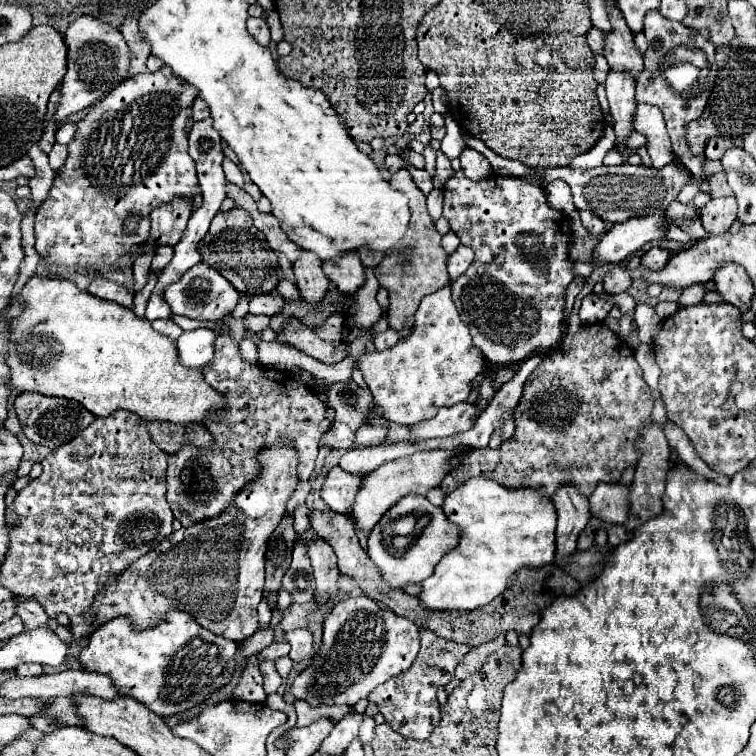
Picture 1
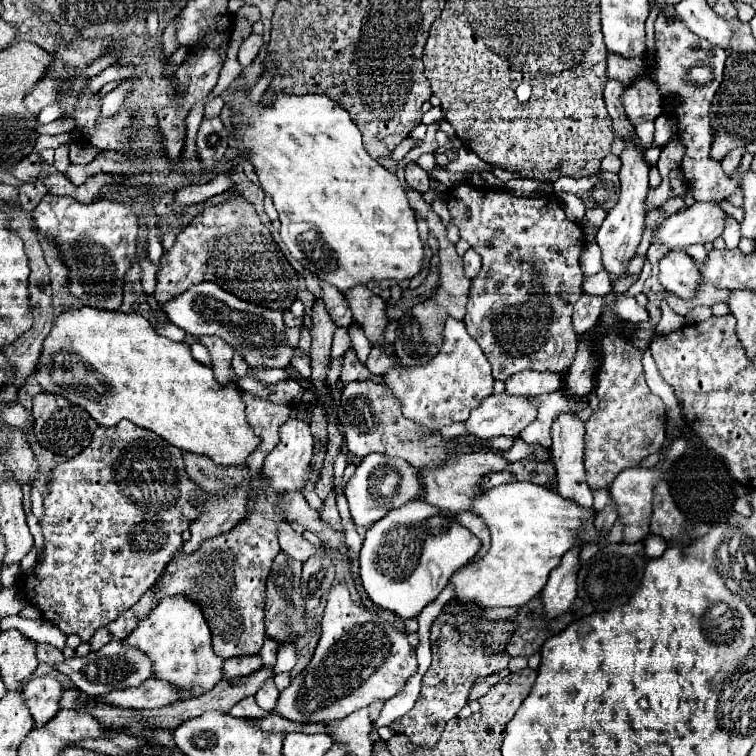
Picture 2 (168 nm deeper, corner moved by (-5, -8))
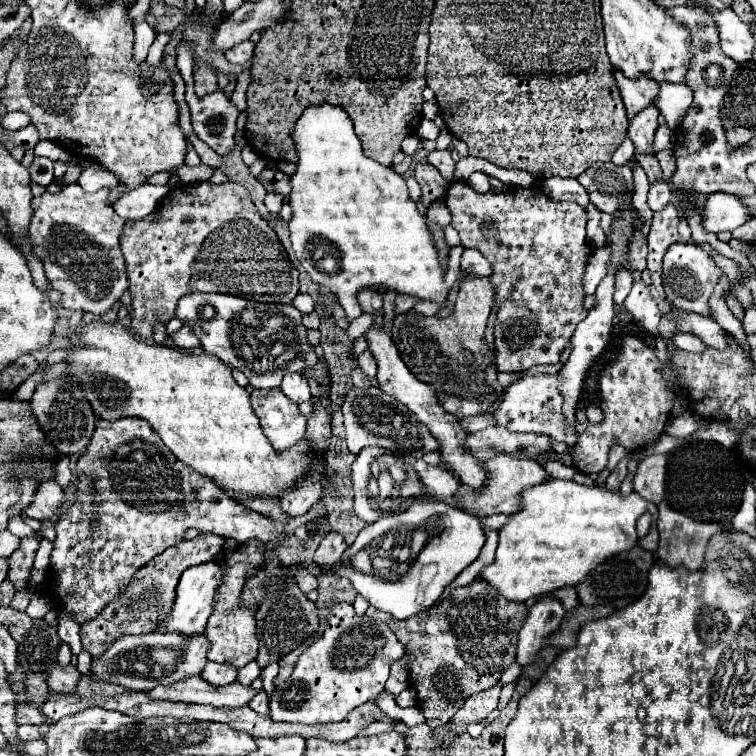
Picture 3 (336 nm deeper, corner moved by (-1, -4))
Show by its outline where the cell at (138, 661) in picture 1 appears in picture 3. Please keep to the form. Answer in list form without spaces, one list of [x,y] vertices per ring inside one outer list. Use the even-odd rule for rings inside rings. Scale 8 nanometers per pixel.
[[[204,562],[200,566],[192,566],[188,570],[182,572],[178,588],[176,588],[176,598],[172,604],[172,610],[166,614],[164,620],[160,620],[156,624],[156,632],[176,632],[182,634],[186,638],[192,636],[202,636],[206,630],[206,622],[208,616],[212,612],[214,606],[214,592],[220,584],[220,576],[222,576],[222,568],[218,568],[216,562]]]

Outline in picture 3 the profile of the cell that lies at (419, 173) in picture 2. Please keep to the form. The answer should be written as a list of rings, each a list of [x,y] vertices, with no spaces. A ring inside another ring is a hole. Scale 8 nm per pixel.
[[[416,164],[414,178],[422,188],[422,202],[432,204],[447,192],[448,182],[440,176],[440,172],[430,164]]]

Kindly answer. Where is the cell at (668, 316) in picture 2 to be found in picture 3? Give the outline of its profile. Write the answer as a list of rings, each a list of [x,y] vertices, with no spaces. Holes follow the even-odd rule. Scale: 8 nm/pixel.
[[[678,332],[678,334],[674,334],[672,342],[674,342],[676,348],[688,350],[688,352],[702,352],[702,350],[706,348],[706,344],[704,344],[700,338],[692,336],[692,334],[680,334],[680,332]]]

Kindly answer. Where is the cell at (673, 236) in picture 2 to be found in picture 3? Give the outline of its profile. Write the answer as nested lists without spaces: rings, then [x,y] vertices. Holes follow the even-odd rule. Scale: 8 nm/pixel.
[[[712,192],[702,206],[702,230],[718,234],[726,230],[734,230],[750,220],[750,212],[742,206],[742,202],[726,192]]]

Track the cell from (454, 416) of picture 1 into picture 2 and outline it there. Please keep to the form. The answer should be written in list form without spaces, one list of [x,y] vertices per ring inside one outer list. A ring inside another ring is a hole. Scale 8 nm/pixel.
[[[506,392],[488,396],[468,418],[466,426],[472,436],[488,440],[494,436],[516,438],[530,422],[536,420],[536,406],[528,396],[510,396]]]

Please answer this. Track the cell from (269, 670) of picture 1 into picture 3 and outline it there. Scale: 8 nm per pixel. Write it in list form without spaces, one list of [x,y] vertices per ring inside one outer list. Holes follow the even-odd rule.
[[[260,690],[250,702],[248,702],[248,706],[252,708],[252,710],[256,710],[258,714],[262,714],[262,716],[268,716],[268,704],[270,704],[270,696],[268,696],[268,692],[266,690]]]

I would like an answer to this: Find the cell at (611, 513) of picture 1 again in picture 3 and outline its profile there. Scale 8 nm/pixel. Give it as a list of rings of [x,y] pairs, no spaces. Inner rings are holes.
[[[666,454],[646,456],[632,478],[632,488],[638,496],[658,504],[664,494],[664,474],[666,474]]]

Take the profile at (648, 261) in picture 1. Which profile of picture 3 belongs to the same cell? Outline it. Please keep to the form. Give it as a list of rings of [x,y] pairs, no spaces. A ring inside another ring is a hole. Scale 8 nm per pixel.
[[[672,244],[664,256],[662,264],[662,286],[666,290],[668,300],[674,308],[684,312],[708,314],[708,298],[714,290],[714,284],[722,276],[722,270],[712,262],[710,254],[702,250],[698,244]]]

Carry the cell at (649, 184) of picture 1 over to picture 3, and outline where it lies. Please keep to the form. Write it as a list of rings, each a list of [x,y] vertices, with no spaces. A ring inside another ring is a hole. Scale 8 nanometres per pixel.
[[[612,162],[590,166],[586,172],[578,176],[578,182],[588,190],[592,204],[606,214],[614,214],[618,210],[618,204],[632,194],[632,170],[628,166],[614,166]]]

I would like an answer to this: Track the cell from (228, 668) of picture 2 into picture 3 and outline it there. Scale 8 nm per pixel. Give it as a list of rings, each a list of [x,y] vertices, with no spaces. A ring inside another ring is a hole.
[[[206,662],[202,674],[200,674],[206,682],[214,684],[214,686],[226,686],[236,682],[238,676],[238,668],[230,666],[230,664],[216,664],[216,662]]]

